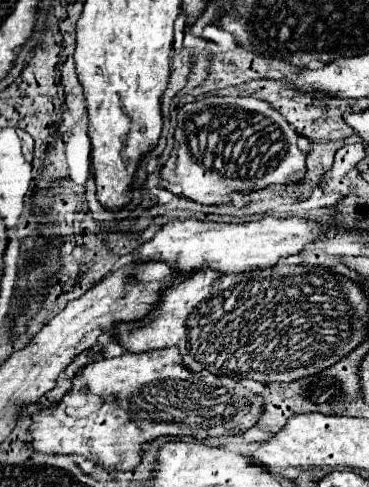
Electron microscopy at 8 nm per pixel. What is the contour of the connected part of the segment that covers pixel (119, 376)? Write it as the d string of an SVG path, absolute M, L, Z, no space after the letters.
M174 347L148 353L124 353L116 359L100 359L86 365L76 377L72 389L60 403L44 409L32 419L32 447L42 453L78 453L98 461L104 469L132 471L142 461L142 445L152 443L158 437L220 437L240 435L256 425L262 413L264 399L258 393L248 391L240 381L226 375L212 375L210 371L194 373L184 367L180 353Z

